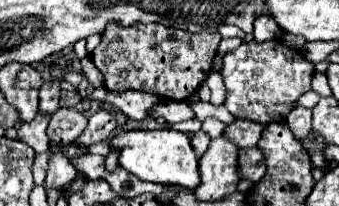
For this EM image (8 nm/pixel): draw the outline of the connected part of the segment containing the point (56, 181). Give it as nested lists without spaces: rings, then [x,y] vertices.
[[[50,145],[50,159],[48,159],[48,175],[44,187],[50,189],[64,189],[68,183],[72,183],[76,177],[76,169],[70,163],[70,159],[64,155],[62,145]]]

